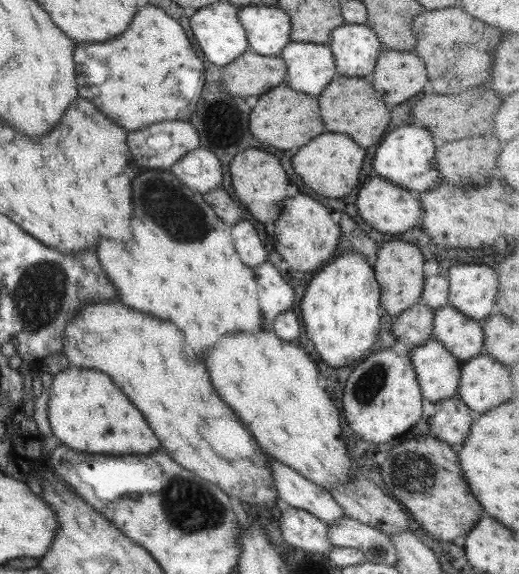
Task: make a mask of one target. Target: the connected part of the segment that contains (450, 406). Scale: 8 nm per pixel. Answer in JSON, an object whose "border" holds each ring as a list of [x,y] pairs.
{"border":[[[457,396],[435,403],[434,414],[428,419],[428,434],[448,443],[458,453],[464,437],[468,435],[474,414]]]}

